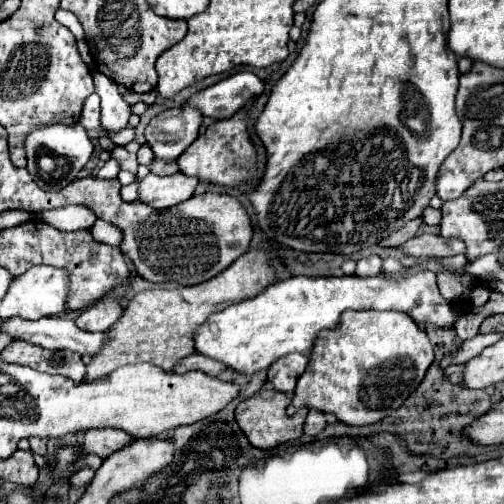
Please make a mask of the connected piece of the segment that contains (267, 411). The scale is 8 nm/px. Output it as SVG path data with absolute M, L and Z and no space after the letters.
M263 389L261 393L255 393L253 397L241 401L235 409L235 419L241 427L241 431L247 435L249 443L257 449L273 449L285 441L291 441L291 439L297 439L301 437L303 433L303 415L297 415L297 417L289 417L285 413L287 405L291 403L289 395L285 393L279 393L275 389Z

